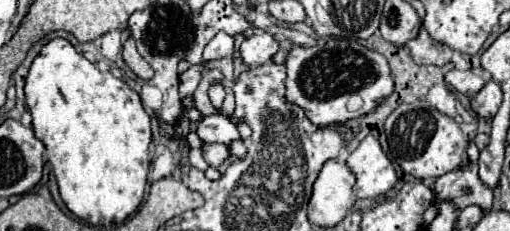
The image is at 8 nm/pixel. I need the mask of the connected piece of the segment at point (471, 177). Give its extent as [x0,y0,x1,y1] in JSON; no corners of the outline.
[435,142,493,210]

